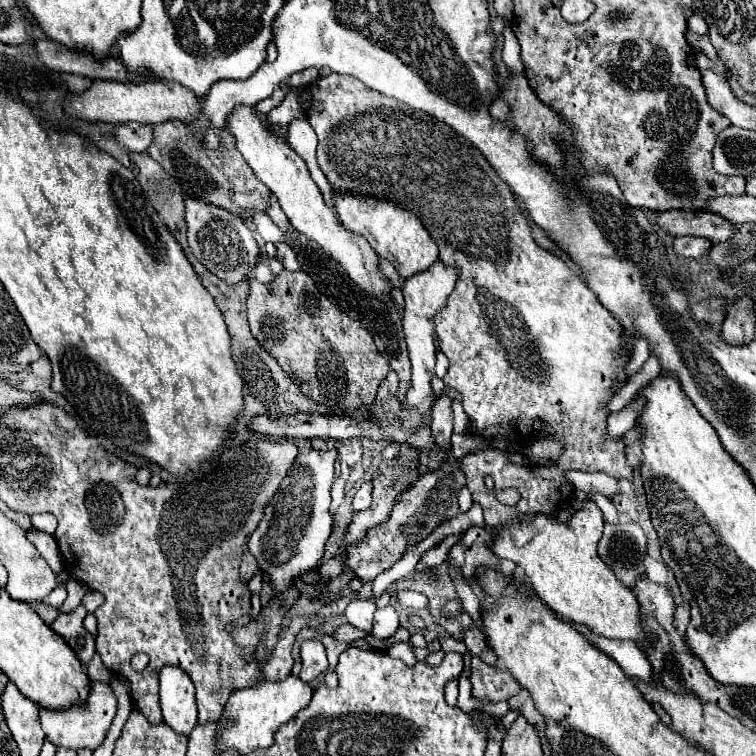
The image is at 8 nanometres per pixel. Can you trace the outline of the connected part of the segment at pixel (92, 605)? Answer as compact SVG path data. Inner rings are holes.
M89 591L87 595L84 595L82 600L82 605L89 611L89 613L93 613L99 605L103 603L103 595L99 595L99 593L93 593L93 591Z

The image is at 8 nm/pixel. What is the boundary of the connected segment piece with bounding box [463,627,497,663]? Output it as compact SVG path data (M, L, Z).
M471 627L471 629L465 629L463 631L463 643L467 645L467 649L473 653L473 655L479 655L485 663L495 663L497 657L493 651L489 651L489 647L485 645L485 635L481 629L477 627Z

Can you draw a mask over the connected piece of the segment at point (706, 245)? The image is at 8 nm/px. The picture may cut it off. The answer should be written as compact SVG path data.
M687 235L687 237L675 239L675 253L683 255L683 257L701 259L703 255L707 255L711 251L711 247L713 247L713 243L709 239L695 237L695 235Z

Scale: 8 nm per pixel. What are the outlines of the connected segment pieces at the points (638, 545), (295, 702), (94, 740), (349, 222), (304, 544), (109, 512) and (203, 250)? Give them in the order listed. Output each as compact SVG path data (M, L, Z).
M605 525L599 541L599 555L627 587L633 587L635 579L645 571L645 537L635 541L627 537L625 525Z
M289 675L279 681L263 681L251 689L239 689L237 693L231 693L223 713L225 729L219 733L219 753L235 749L237 753L247 755L259 747L267 749L273 743L277 729L289 719L293 719L303 707L307 707L311 695L313 689L309 687L309 683L301 681L295 675Z
M95 681L95 683L91 683L91 695L89 695L85 705L75 705L71 709L63 709L63 711L41 709L39 715L41 715L43 731L53 745L75 749L75 751L81 747L87 747L93 751L103 743L115 713L117 713L117 697L115 697L111 685Z
M333 189L333 201L337 203L337 213L343 225L363 235L377 253L389 253L387 257L403 279L429 269L438 260L439 250L435 239L413 213L407 213L407 209L395 203L377 201L377 197L363 197L361 193L339 193L339 189Z
M335 447L325 451L299 451L273 501L263 511L263 519L259 521L255 533L249 537L249 551L257 559L259 567L269 575L273 597L279 597L283 591L295 587L295 581L303 573L313 571L325 553L325 543L333 527L333 517L329 513L329 489L333 483L335 459Z
M99 481L89 489L87 499L89 499L89 515L91 515L91 523L95 523L95 531L111 533L111 529L107 527L119 525L125 513L125 505L119 497L119 491L113 485Z
M185 199L185 221L187 221L187 239L193 255L213 275L231 285L247 281L247 275L257 265L261 249L253 237L253 231L239 217L211 203L203 203L199 199Z

